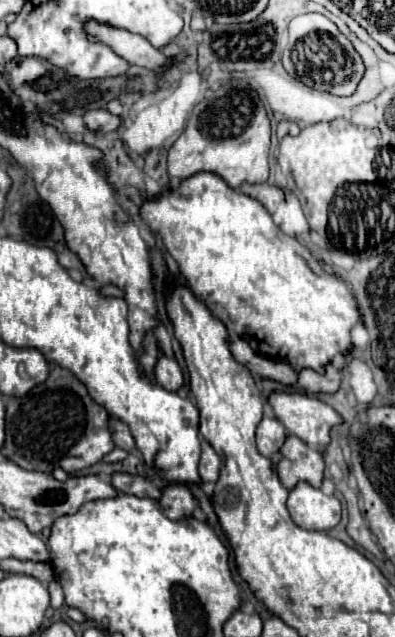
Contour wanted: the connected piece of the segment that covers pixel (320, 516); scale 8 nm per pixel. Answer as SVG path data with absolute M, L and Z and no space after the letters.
M299 482L287 500L293 522L305 530L331 530L341 520L341 504L335 496L323 494L307 482Z

